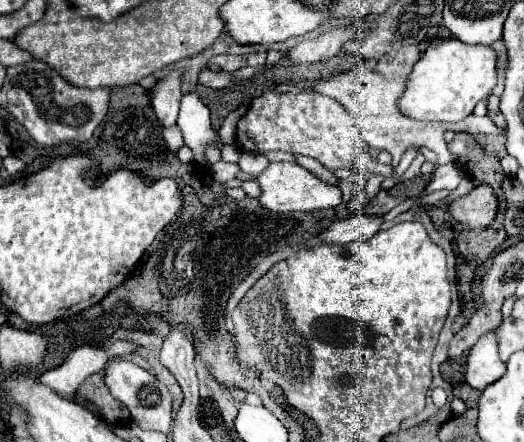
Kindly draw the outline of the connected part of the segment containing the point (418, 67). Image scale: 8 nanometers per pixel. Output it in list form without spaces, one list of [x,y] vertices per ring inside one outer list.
[[[435,39],[429,43],[427,51],[415,63],[405,95],[399,101],[399,109],[419,121],[461,121],[473,113],[479,99],[491,95],[497,85],[497,53],[489,45],[465,45],[459,39]]]

